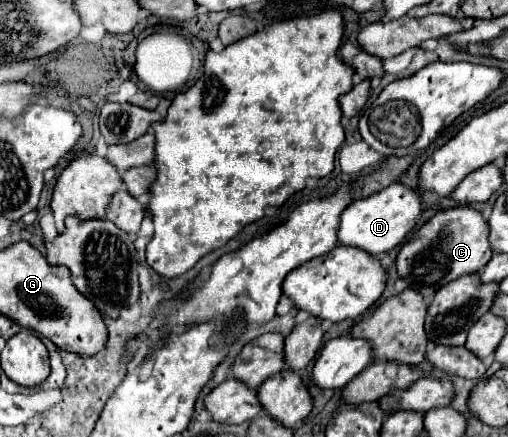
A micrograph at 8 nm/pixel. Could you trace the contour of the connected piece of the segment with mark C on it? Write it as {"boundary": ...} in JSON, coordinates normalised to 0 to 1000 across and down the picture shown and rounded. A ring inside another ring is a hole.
{"boundary":[[[902,471],[878,485],[862,485],[823,531],[815,531],[815,540],[783,577],[780,622],[807,650],[807,659],[827,664],[839,691],[846,691],[870,650],[882,650],[917,627],[945,622],[965,590],[969,572],[961,558],[957,503],[925,471]]]}

